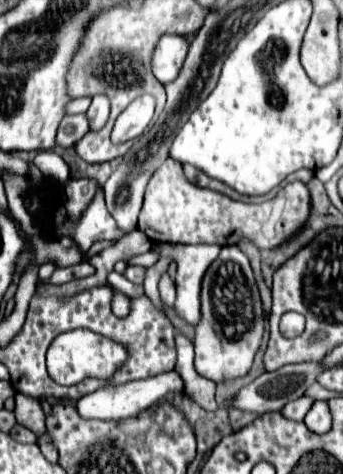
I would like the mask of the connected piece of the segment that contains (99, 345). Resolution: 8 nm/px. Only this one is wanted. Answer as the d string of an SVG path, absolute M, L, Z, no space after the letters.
M73 329L57 335L49 345L47 371L49 371L49 377L59 385L77 385L89 377L109 383L113 375L123 367L127 357L129 357L129 351L121 343L107 339L103 335L97 335L89 329Z

